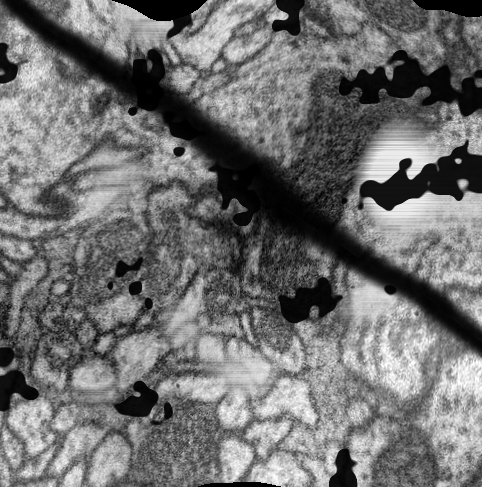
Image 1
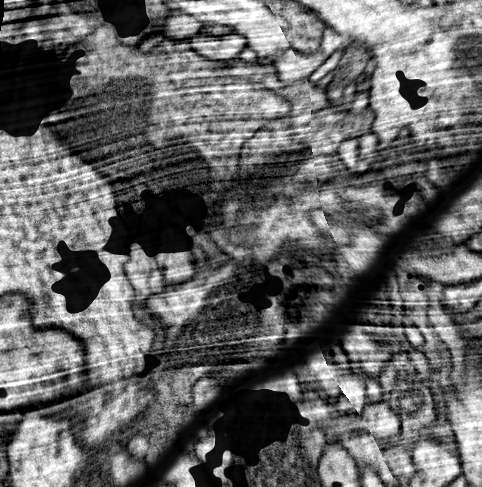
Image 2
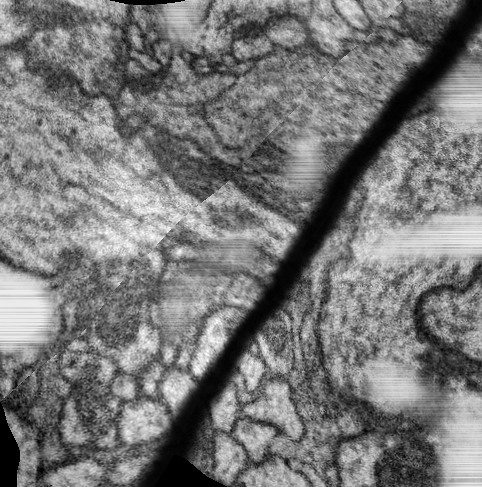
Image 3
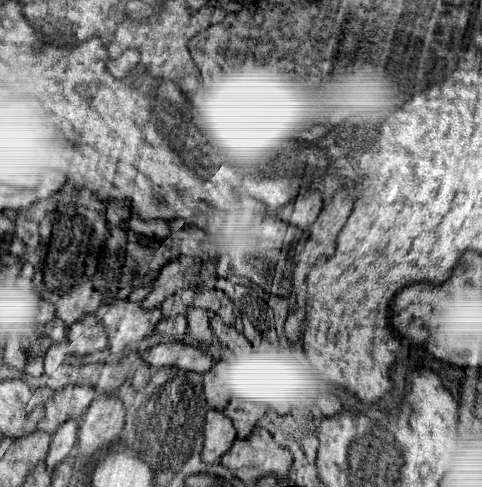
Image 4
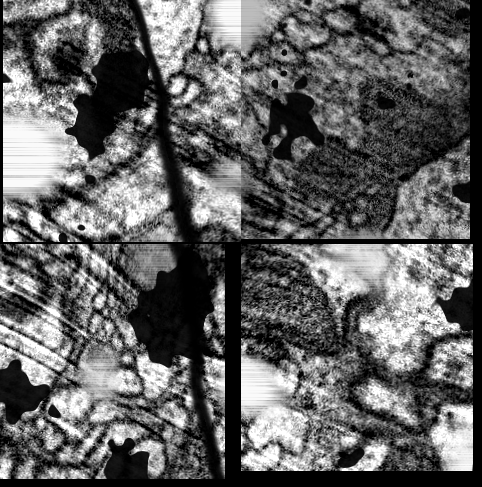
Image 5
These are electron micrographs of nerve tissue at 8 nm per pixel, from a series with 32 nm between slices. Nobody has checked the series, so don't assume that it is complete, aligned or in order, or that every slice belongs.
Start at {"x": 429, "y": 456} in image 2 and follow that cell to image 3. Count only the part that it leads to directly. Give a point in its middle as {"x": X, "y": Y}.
{"x": 75, "y": 482}

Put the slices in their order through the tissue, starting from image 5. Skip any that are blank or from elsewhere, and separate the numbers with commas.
5, 2, 1, 4, 3

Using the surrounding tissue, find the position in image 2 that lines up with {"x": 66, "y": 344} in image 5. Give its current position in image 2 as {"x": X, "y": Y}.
{"x": 451, "y": 393}

